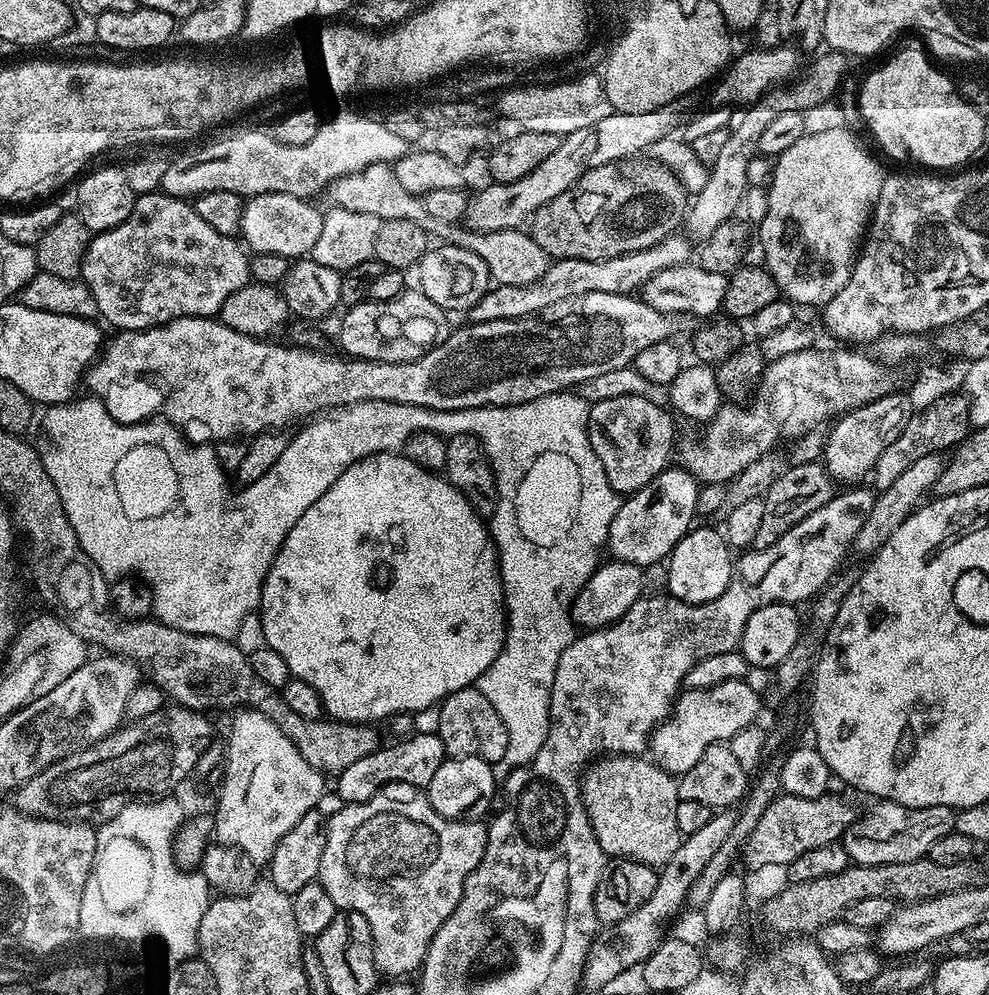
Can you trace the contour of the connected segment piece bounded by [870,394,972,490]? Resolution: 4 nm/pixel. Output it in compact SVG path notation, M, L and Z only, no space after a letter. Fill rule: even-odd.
M955 394L938 398L932 406L927 406L921 412L909 416L907 424L897 431L896 435L888 441L888 447L882 450L876 467L870 473L870 480L873 480L871 483L877 489L886 489L893 485L914 462L918 461L918 458L943 453L944 448L952 450L963 443L970 435L972 428L970 422L971 405L972 401L967 395Z

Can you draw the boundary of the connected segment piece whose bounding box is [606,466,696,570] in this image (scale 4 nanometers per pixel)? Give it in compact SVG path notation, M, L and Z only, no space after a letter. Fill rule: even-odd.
M669 466L663 472L659 472L638 493L638 499L625 499L620 505L618 514L614 514L614 522L610 522L606 548L609 553L612 551L611 559L636 564L641 570L647 569L647 564L656 564L659 560L660 563L667 561L668 557L672 555L676 543L690 530L690 524L687 524L680 516L695 517L696 505L692 502L684 505L675 504L672 500L656 500L656 495L660 492L660 484L688 484L693 483L693 480L694 477L685 468Z

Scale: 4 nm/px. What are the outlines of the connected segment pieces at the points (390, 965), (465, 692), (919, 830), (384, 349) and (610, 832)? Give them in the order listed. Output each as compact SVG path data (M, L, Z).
M388 784L386 787L378 789L366 802L345 804L338 814L334 814L329 819L328 837L326 838L326 846L322 850L318 883L326 889L330 898L334 898L337 909L357 912L362 914L362 918L372 916L372 912L384 912L384 920L388 920L388 916L396 916L396 924L384 924L384 920L380 920L380 924L370 924L370 930L372 931L372 942L376 946L377 969L385 977L404 978L407 977L404 976L407 972L414 971L415 973L423 965L428 952L430 933L433 929L442 927L446 920L454 914L454 910L463 896L463 886L467 876L475 870L483 858L483 852L487 846L487 836L488 829L480 820L447 820L445 816L438 814L438 810L434 810L434 806L430 806L427 791L416 788L412 784Z
M469 686L444 697L438 711L440 711L438 734L449 757L477 756L493 766L499 765L504 759L508 745L508 731L502 718L498 718L498 710L490 706L486 694L482 694L479 688Z
M889 803L888 807L888 836L869 840L866 831L866 818L855 822L845 830L842 843L848 851L852 864L884 864L898 862L915 862L923 860L928 855L930 846L938 842L938 838L946 838L946 834L956 831L956 812L946 806L930 806L929 808L906 808Z
M405 290L393 300L353 304L340 320L340 344L349 357L357 360L410 362L441 339L442 310L419 290Z
M608 754L585 767L579 781L581 798L584 800L584 809L588 811L588 821L592 823L594 834L608 858L637 860L654 869L659 869L670 862L670 858L674 858L674 850L678 850L682 839L676 825L676 811L681 800L676 781L673 773L667 772L651 759L640 756Z

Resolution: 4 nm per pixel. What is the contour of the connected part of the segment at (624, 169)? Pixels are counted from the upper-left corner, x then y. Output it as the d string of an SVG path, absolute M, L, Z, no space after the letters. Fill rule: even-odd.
M629 158L590 170L573 188L567 188L558 194L558 198L546 202L546 206L532 215L530 233L549 258L605 260L634 250L646 250L662 242L662 238L673 235L679 229L676 227L685 223L689 204L689 193L669 168L662 167L651 158Z

